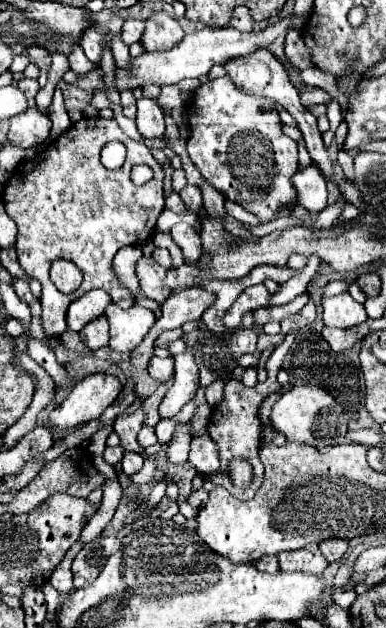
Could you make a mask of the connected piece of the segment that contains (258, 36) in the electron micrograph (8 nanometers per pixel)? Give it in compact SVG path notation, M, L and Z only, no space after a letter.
M290 16L290 18L284 18L284 20L276 22L276 24L266 26L264 30L252 30L252 32L240 32L234 26L224 26L224 28L204 26L202 30L184 36L182 42L174 50L166 50L162 54L144 52L142 56L132 58L132 72L124 72L124 70L116 68L116 88L118 90L122 90L122 88L136 90L136 88L142 88L146 84L164 86L164 84L178 84L184 78L200 78L204 74L208 74L212 66L226 64L228 60L234 60L234 58L240 58L240 56L248 56L248 54L252 54L254 50L258 50L262 46L262 48L268 48L270 52L274 52L274 56L282 64L286 64L286 68L290 68L290 80L300 90L300 98L302 98L304 106L328 104L330 96L320 88L306 88L304 82L300 80L300 72L296 68L292 68L292 64L284 58L284 36L286 36L286 32L290 28L302 28L304 22L306 22L306 18Z

